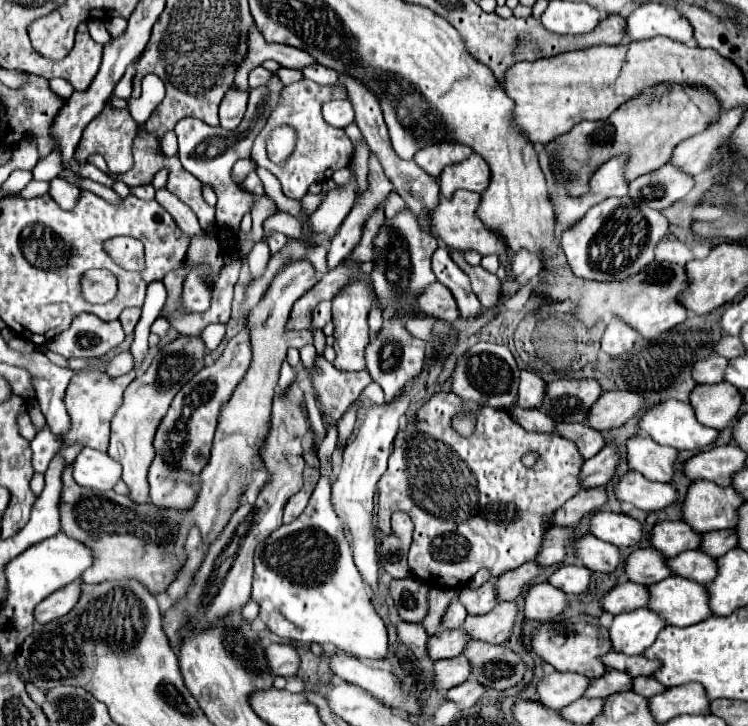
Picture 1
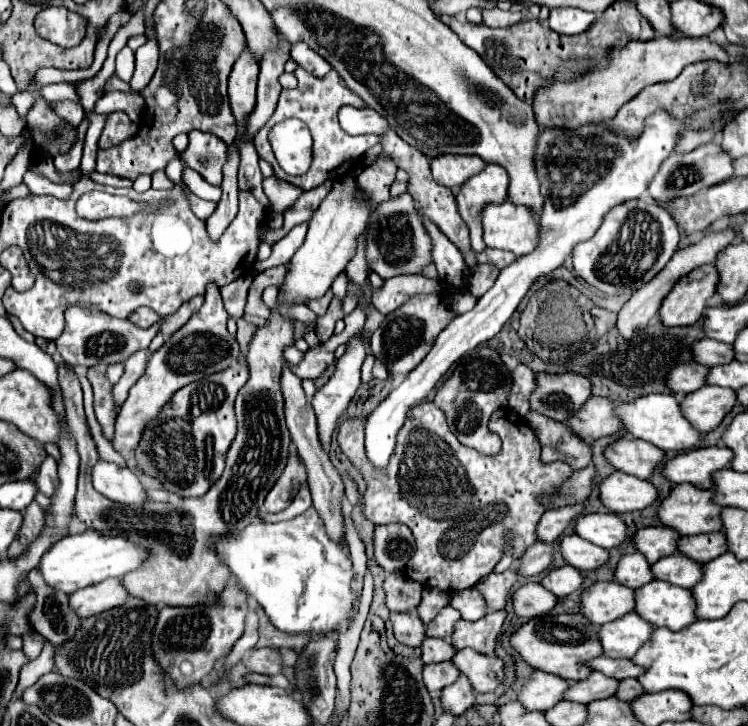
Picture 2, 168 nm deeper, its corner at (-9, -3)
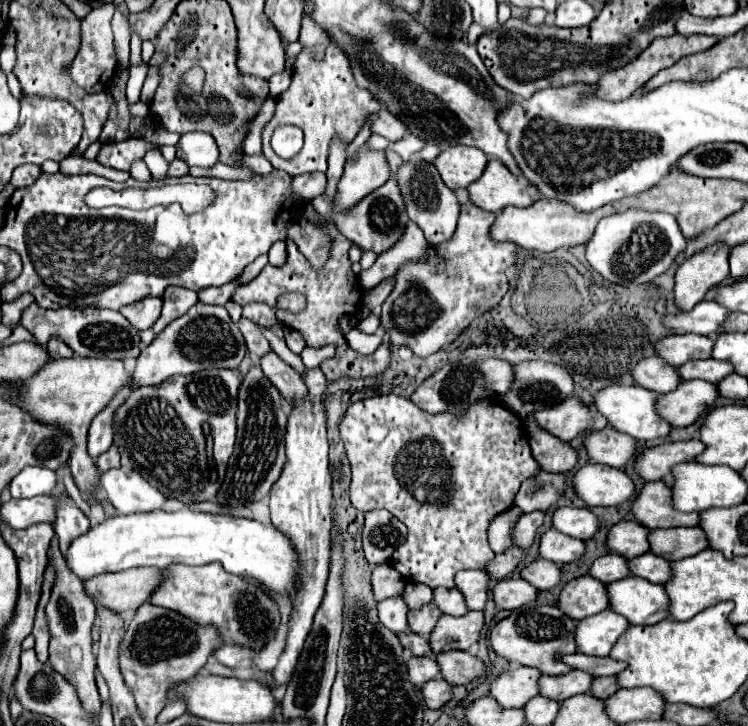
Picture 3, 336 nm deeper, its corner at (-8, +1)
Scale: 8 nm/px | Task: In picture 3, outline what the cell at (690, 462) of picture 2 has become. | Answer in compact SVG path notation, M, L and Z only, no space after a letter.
M697 438L687 442L663 442L639 452L635 456L633 470L645 482L665 482L671 480L671 466L679 462L693 462L699 452L703 452L703 442Z

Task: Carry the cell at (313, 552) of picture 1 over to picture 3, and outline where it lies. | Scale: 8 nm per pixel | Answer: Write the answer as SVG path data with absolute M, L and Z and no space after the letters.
M183 508L179 512L165 512L155 510L147 514L119 514L113 518L107 518L105 522L93 526L87 534L79 536L71 542L69 552L65 556L67 566L81 578L89 580L103 572L121 572L127 568L139 568L139 566L159 566L167 568L171 564L187 564L187 566L201 566L211 562L221 562L223 568L237 576L251 576L259 580L269 592L279 594L293 594L297 588L297 556L293 544L277 532L273 526L263 526L257 520L249 518L235 518L229 514L207 514L207 512L191 512L189 508Z

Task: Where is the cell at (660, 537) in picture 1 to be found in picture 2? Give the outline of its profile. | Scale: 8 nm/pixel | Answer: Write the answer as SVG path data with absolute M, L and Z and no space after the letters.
M650 526L650 528L638 530L634 536L634 542L636 542L636 548L654 564L664 556L672 556L678 552L680 534L668 526Z

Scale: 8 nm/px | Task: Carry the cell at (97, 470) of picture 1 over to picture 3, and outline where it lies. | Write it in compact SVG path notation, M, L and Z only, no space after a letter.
M113 468L101 474L101 486L107 492L107 498L121 514L133 512L153 512L159 510L165 502L165 496L153 488L139 472Z

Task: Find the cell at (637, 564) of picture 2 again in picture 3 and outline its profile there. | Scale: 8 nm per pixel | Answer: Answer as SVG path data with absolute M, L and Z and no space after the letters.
M605 554L601 558L597 558L591 568L589 568L589 576L597 578L603 584L609 584L613 580L621 580L627 578L627 560L623 556L617 554Z

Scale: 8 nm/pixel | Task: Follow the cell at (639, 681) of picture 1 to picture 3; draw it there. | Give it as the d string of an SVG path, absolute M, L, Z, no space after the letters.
M603 676L603 678L595 678L591 682L591 696L595 696L595 698L605 700L615 690L619 690L619 686L615 684L615 676Z

